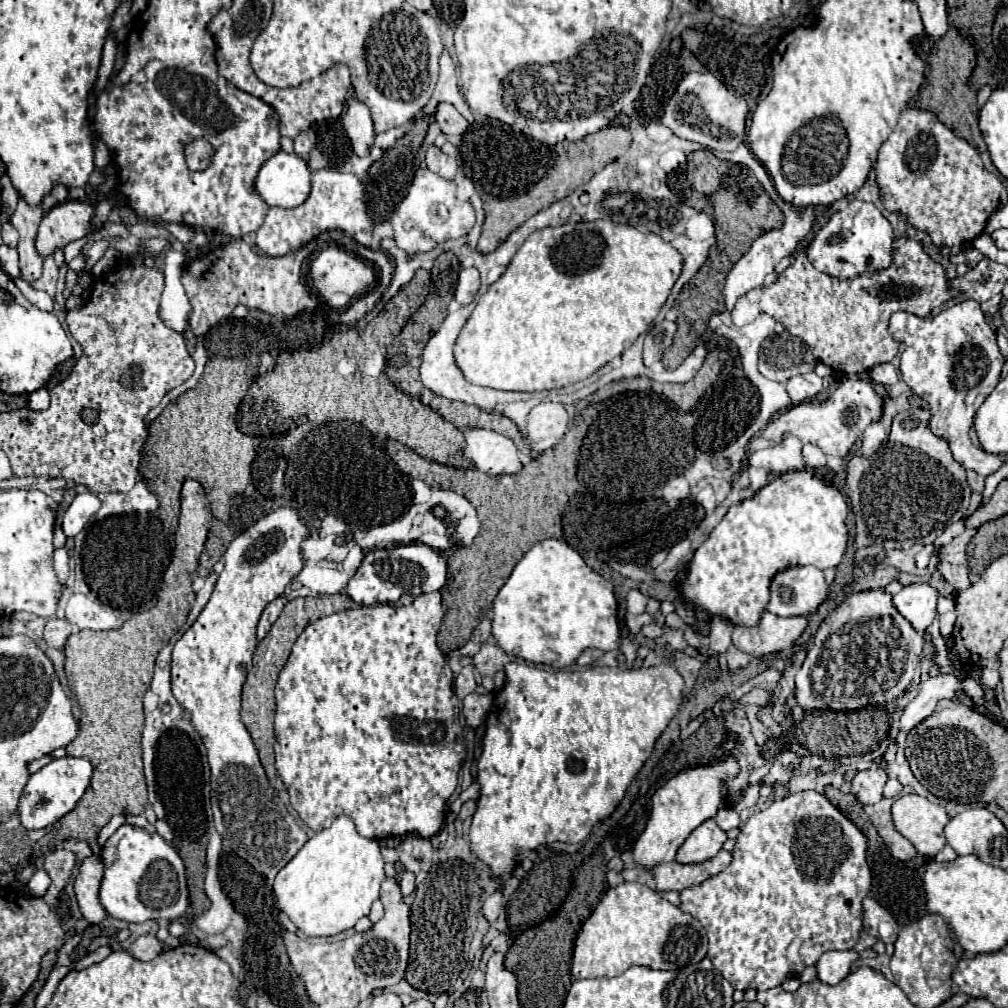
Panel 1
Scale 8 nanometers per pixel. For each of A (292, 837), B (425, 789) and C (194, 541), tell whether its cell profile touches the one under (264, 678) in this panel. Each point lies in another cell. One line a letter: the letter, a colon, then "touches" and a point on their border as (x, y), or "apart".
A: touches (247, 729)
B: touches (276, 682)
C: apart

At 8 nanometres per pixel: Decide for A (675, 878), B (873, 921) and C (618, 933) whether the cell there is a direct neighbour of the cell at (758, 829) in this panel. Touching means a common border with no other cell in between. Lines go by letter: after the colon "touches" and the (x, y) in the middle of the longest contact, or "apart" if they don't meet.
A: touches (711, 875)
B: touches (862, 913)
C: touches (701, 924)

